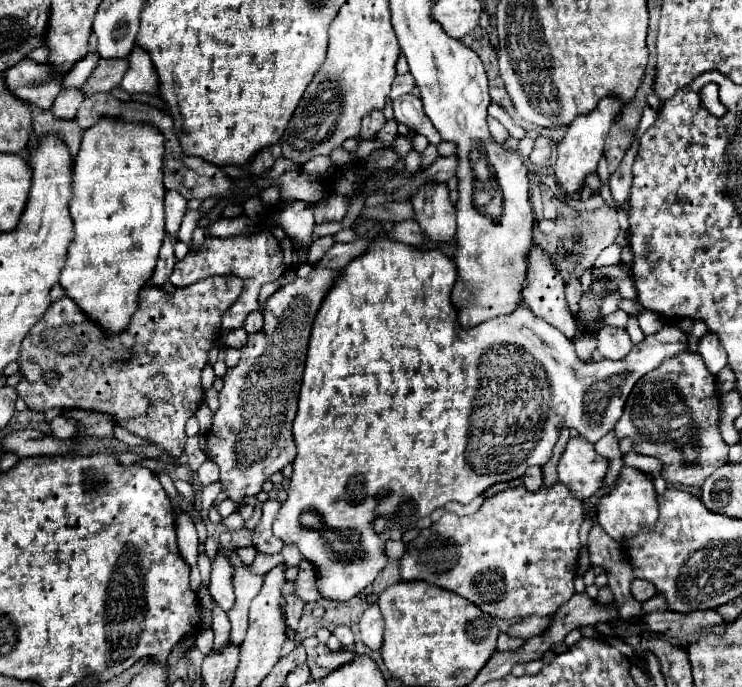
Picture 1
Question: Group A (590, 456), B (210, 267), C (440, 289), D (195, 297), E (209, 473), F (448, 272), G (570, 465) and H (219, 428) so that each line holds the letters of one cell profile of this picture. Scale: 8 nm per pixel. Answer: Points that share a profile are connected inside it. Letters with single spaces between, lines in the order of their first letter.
A G
B
C F
D
E
H

